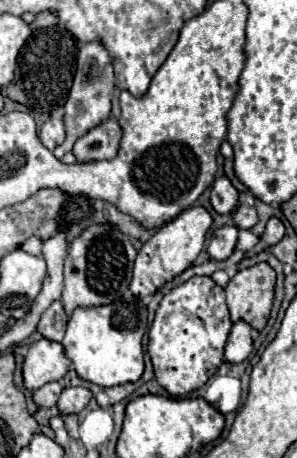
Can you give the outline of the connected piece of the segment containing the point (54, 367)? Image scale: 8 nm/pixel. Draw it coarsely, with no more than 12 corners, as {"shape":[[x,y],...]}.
{"shape":[[42,338],[24,358],[24,384],[38,390],[60,380],[64,346]]}

